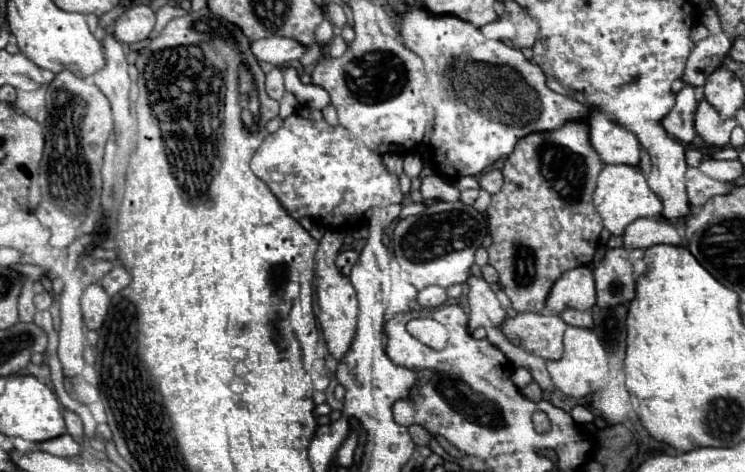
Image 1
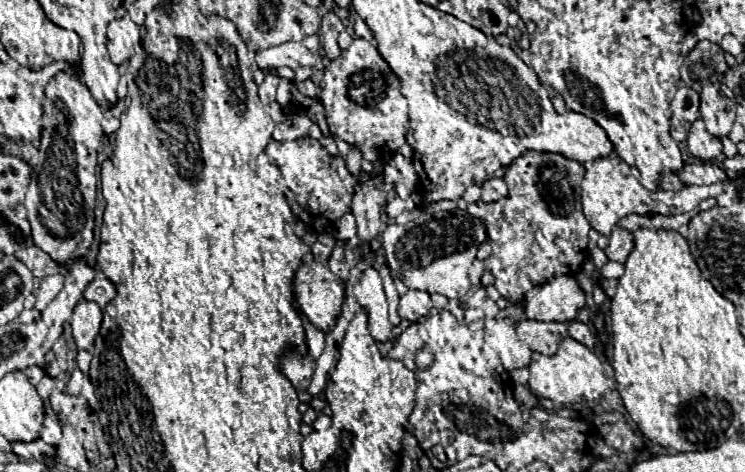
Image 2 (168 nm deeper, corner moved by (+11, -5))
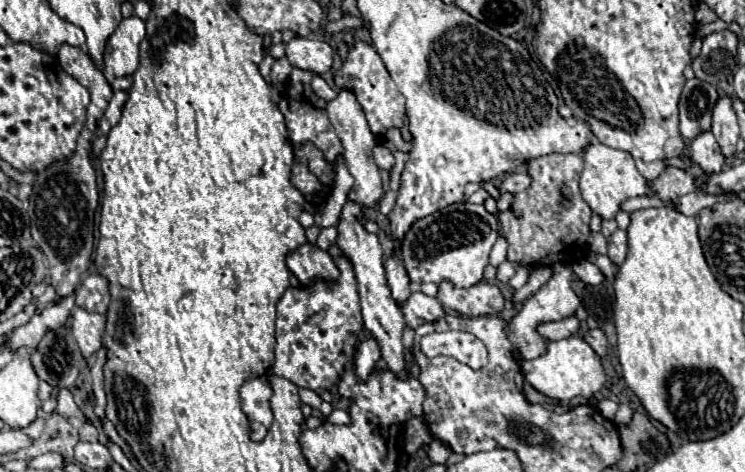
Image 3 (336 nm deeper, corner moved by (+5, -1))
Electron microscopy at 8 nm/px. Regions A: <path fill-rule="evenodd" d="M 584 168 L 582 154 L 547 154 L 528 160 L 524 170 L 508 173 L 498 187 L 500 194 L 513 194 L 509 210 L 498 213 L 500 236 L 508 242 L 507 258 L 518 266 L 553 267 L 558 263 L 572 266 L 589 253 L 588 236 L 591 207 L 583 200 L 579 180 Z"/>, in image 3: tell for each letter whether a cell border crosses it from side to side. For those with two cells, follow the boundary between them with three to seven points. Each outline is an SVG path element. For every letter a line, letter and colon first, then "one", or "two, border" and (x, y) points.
A: two, border (524, 169), (524, 172), (530, 178), (530, 183), (525, 189), (513, 195)

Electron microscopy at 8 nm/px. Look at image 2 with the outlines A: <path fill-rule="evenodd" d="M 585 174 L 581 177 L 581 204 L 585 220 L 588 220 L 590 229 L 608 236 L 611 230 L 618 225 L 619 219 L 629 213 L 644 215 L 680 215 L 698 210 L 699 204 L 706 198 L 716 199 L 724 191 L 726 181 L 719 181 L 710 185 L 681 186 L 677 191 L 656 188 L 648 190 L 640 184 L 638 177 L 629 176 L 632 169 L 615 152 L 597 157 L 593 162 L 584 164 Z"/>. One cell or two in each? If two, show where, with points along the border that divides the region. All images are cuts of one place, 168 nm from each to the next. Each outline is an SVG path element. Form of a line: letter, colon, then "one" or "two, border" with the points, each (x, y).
A: one

